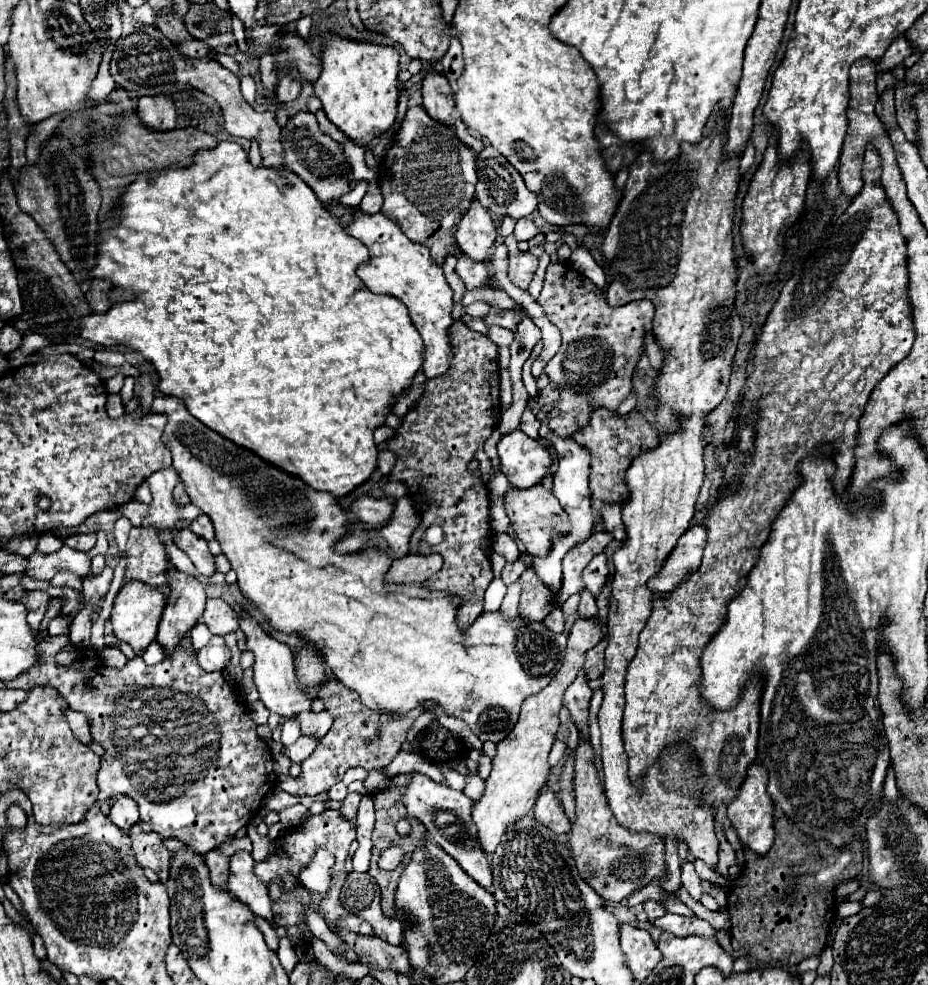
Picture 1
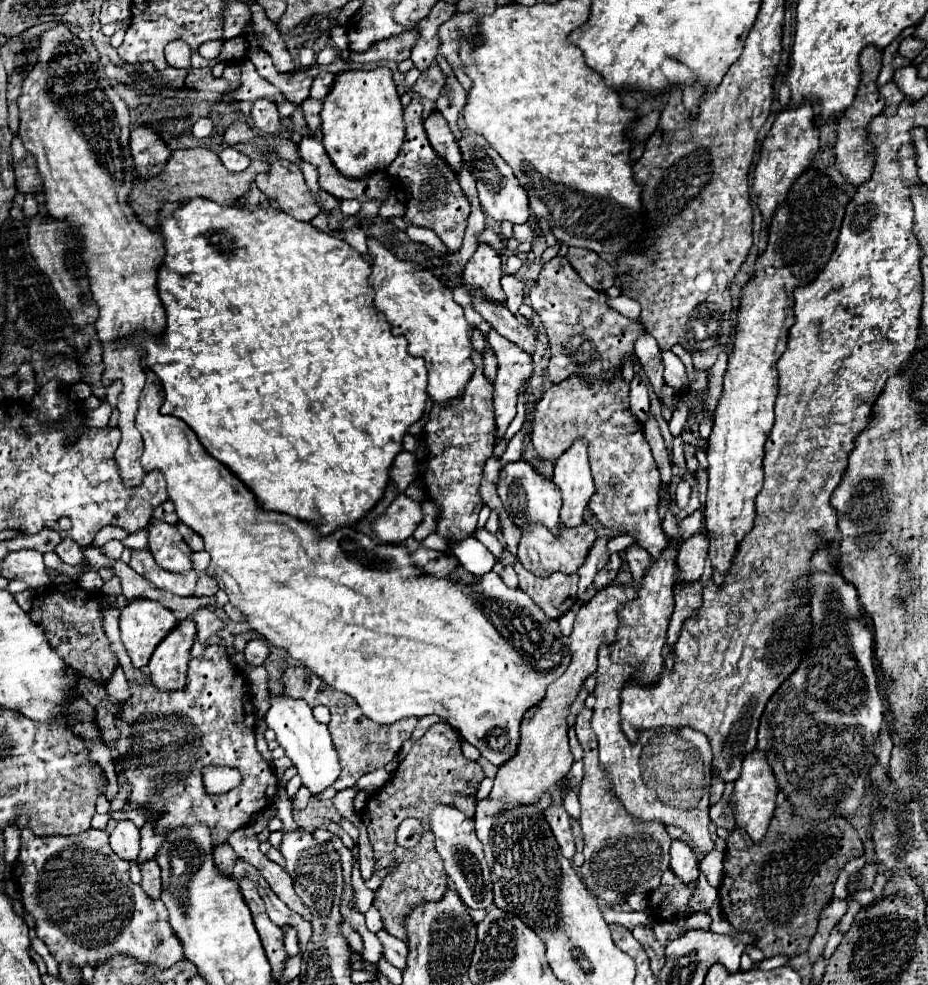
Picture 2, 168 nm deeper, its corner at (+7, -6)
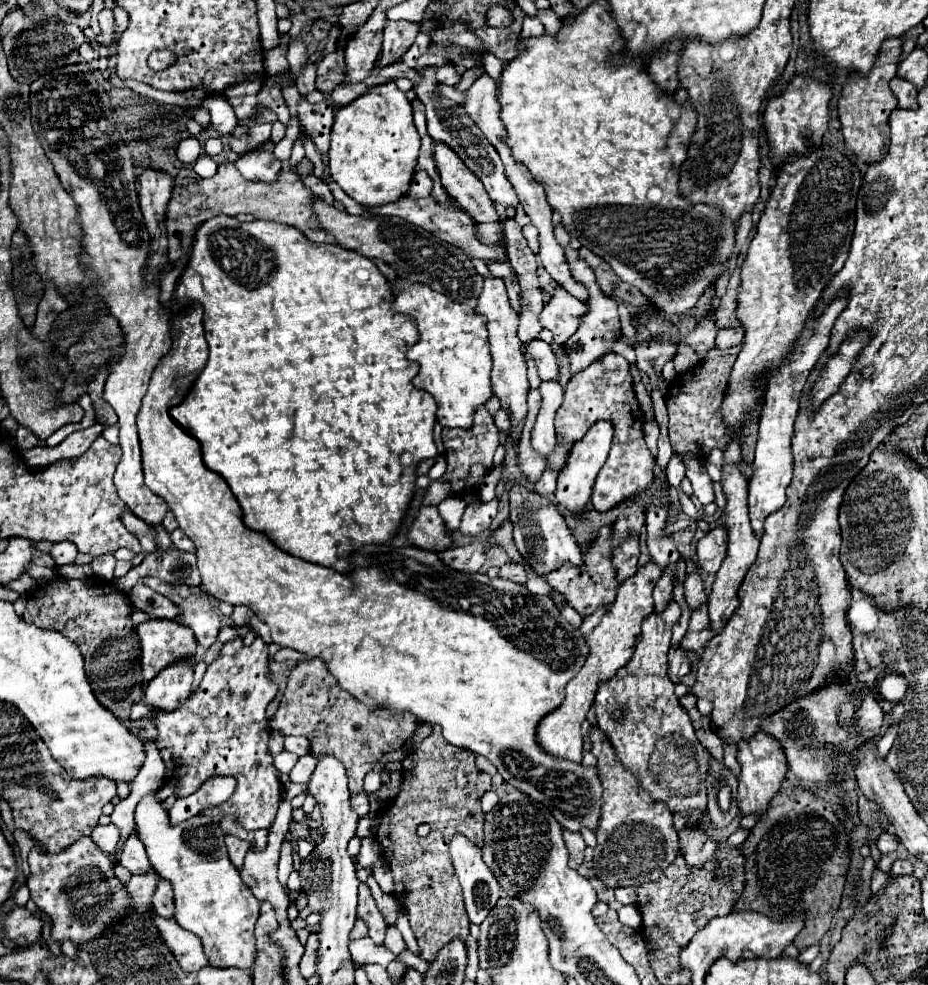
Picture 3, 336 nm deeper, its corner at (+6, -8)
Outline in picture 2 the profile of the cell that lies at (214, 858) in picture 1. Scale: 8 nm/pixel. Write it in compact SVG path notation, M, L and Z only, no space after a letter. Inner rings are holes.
M229 843L217 845L217 847L213 849L213 861L215 861L215 867L217 867L223 875L227 875L227 877L233 877L231 869L233 869L235 859L237 859L237 855L235 855L235 851L231 849Z

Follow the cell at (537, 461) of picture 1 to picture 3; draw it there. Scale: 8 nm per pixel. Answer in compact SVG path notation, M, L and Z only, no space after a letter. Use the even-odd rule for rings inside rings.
M514 485L510 491L510 521L514 523L514 541L518 553L522 553L524 561L534 569L534 573L540 573L540 577L546 577L546 573L552 573L564 563L574 567L584 565L580 547L574 543L564 517L548 499L540 497L538 493L526 491L522 485Z

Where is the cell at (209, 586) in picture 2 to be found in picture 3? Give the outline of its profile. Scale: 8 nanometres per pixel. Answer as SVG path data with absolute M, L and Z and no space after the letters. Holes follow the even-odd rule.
M136 583L130 591L130 601L136 609L150 615L150 619L174 619L178 615L178 607L166 599L164 595L152 591L150 587Z

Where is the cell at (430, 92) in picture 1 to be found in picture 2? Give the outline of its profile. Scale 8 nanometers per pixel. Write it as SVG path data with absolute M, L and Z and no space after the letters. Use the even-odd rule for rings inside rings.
M433 109L429 117L425 119L425 133L433 145L433 149L453 167L455 173L459 173L461 167L461 151L459 145L455 143L449 125L439 109Z

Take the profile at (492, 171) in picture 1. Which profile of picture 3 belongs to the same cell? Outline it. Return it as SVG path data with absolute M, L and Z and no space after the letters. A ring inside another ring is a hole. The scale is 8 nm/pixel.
M416 65L414 67L420 75L420 81L414 83L414 93L416 97L424 103L426 107L426 119L428 119L428 133L434 141L448 145L462 161L464 165L484 183L490 199L494 203L500 203L504 207L516 207L518 205L518 197L512 189L512 183L506 179L504 175L504 165L500 161L500 155L496 153L496 149L486 141L484 133L474 125L474 121L470 119L470 115L466 113L466 109L446 97L440 97L436 93L438 89L438 79L436 79L436 67L434 65Z

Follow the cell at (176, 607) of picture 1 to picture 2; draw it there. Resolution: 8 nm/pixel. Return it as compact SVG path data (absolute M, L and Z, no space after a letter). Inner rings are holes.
M183 619L169 635L157 645L149 661L151 683L163 691L177 691L185 687L189 649L195 639L195 623Z

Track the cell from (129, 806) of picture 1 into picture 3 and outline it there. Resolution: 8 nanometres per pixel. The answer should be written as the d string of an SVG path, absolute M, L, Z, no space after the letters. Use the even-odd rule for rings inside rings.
M136 835L128 837L128 841L124 843L120 855L120 865L124 865L132 875L142 875L150 871L150 861L146 857L146 849L142 845L142 841L138 841Z

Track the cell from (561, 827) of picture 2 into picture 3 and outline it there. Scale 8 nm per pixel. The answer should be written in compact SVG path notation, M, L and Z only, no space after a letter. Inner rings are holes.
M564 829L564 841L566 841L566 847L570 851L570 867L572 869L578 869L584 861L584 849L586 849L586 843L582 839L580 833L570 833L568 829Z

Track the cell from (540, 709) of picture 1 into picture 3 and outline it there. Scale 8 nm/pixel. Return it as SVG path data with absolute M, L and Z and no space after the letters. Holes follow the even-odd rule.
M652 561L646 563L644 567L638 569L638 573L634 577L626 579L620 585L618 597L610 605L610 609L598 609L590 617L584 617L580 631L586 637L590 655L588 655L584 667L578 671L578 675L568 683L564 703L556 711L546 715L538 725L538 743L550 755L564 757L574 763L582 761L582 743L584 741L582 741L580 727L586 719L588 709L594 703L598 685L602 681L610 681L616 675L616 671L630 661L630 655L634 653L634 645L638 643L638 637L642 635L640 625L650 613L654 613L652 589L654 589L654 581L658 581L658 575L662 575L662 569L658 569L658 565L654 565Z

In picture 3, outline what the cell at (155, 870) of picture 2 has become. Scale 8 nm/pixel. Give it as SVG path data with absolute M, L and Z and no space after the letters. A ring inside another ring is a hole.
M162 879L156 887L156 893L154 893L154 911L156 915L160 917L174 917L174 893L170 889L170 883L166 879Z

